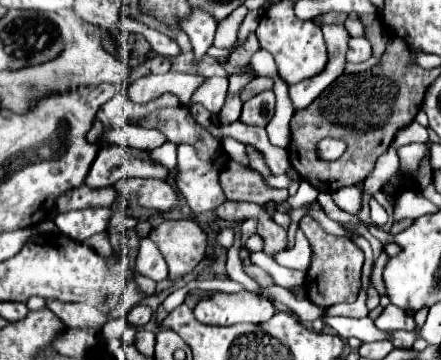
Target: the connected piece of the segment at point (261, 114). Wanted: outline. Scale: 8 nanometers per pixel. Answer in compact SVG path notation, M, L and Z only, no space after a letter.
M262 92L244 102L240 120L250 126L266 126L274 116L274 92Z

